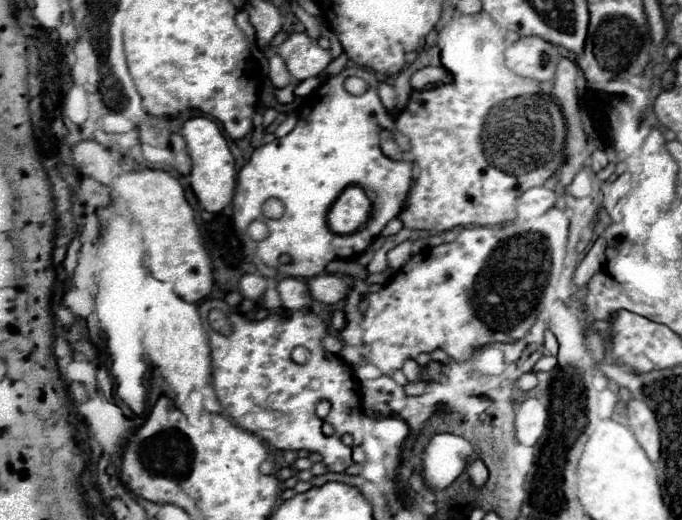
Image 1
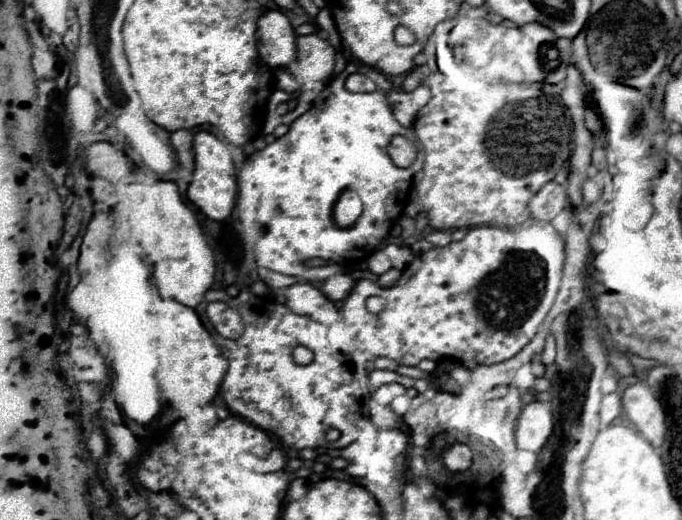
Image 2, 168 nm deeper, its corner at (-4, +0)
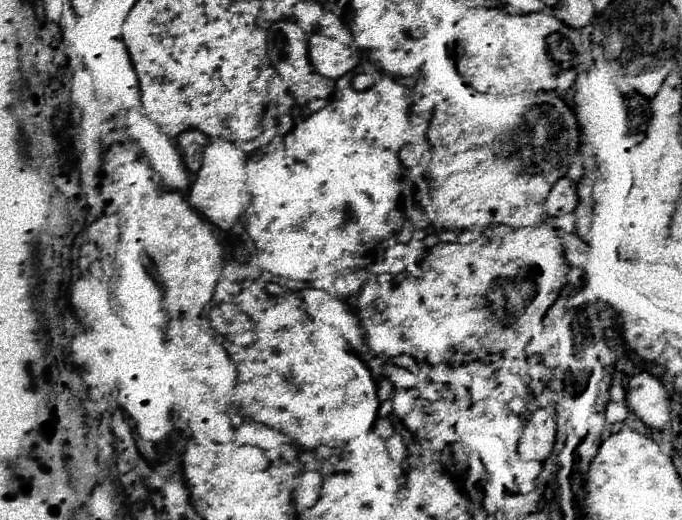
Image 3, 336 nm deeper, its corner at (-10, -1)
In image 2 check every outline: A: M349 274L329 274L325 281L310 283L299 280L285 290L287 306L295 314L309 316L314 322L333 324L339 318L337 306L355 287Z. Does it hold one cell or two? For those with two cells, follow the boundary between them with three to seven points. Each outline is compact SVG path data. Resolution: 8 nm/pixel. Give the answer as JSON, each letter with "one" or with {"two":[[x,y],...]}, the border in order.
{"A":{"two":[[319,284],[319,289],[338,304]]}}

